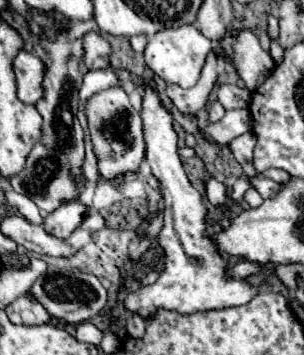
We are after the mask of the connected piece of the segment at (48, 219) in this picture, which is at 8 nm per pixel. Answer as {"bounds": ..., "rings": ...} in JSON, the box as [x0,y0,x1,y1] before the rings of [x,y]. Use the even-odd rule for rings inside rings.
{"bounds":[43,202,87,238],"rings":[[[69,202],[49,214],[43,214],[43,230],[55,238],[67,238],[83,220],[87,208],[81,202]]]}

